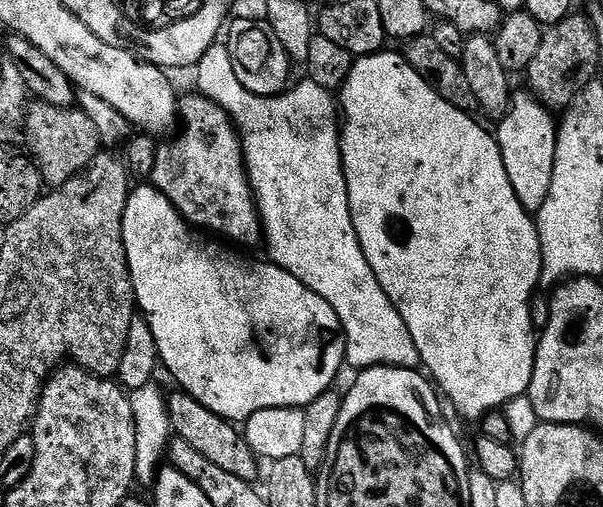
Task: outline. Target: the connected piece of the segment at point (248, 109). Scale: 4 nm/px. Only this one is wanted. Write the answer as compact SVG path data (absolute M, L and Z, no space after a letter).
M216 44L201 56L197 67L198 93L226 110L233 119L243 144L243 157L247 164L247 179L255 190L255 205L261 223L261 238L267 241L266 257L285 272L297 276L305 288L317 292L337 312L347 338L346 365L356 366L362 372L372 366L396 366L406 370L419 370L421 363L417 344L405 328L405 320L397 308L383 297L381 284L365 260L361 240L353 228L349 212L349 192L343 167L341 145L341 110L334 93L321 88L316 82L303 80L300 86L292 85L286 92L274 98L259 98L249 93L233 72L231 57L226 45Z

